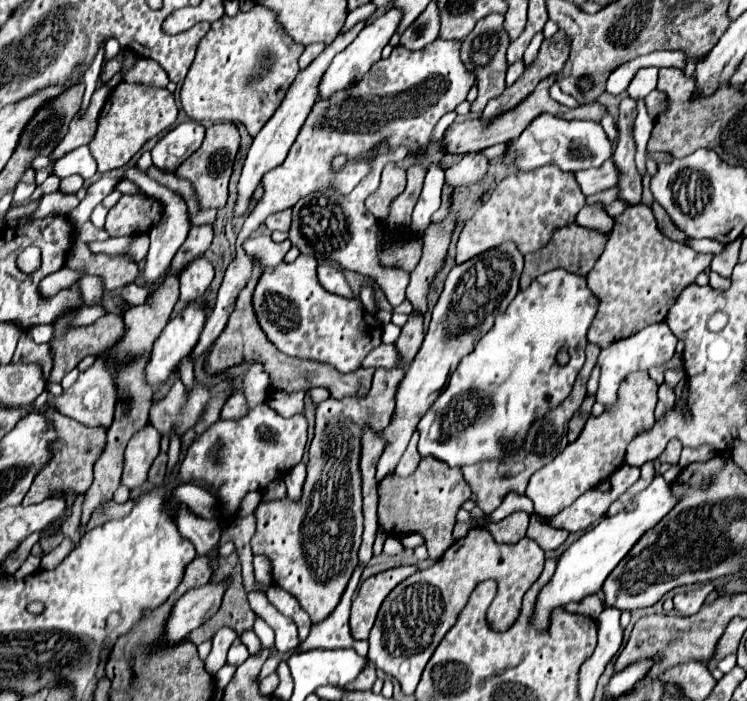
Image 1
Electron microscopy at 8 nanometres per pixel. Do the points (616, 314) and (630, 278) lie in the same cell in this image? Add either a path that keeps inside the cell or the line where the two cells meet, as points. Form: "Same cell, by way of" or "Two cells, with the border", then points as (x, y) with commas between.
Same cell, by way of (621, 296)

